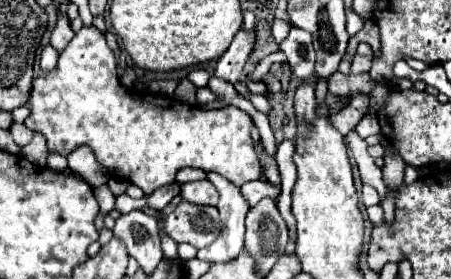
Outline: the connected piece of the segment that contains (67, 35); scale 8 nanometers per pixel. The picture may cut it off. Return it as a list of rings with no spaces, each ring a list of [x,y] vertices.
[[[58,20],[58,24],[56,24],[56,28],[54,28],[54,32],[52,32],[52,38],[50,38],[50,44],[54,46],[54,50],[60,54],[66,46],[68,46],[68,42],[74,38],[74,32],[72,32],[72,28],[70,28],[70,22],[68,20]]]

